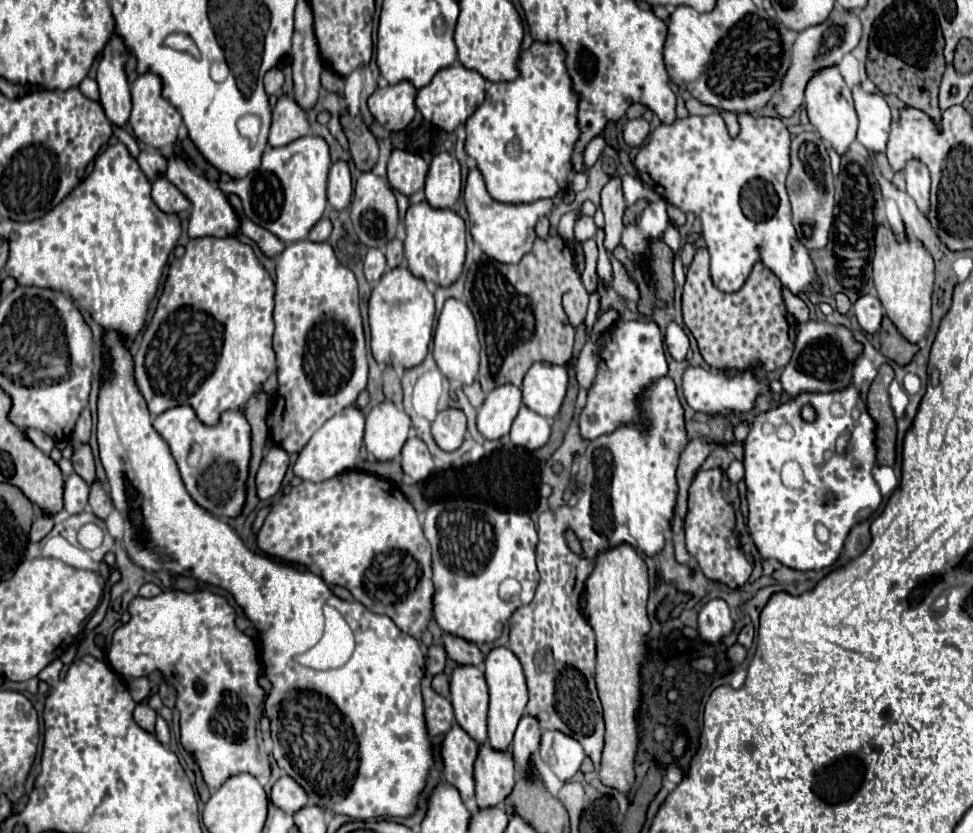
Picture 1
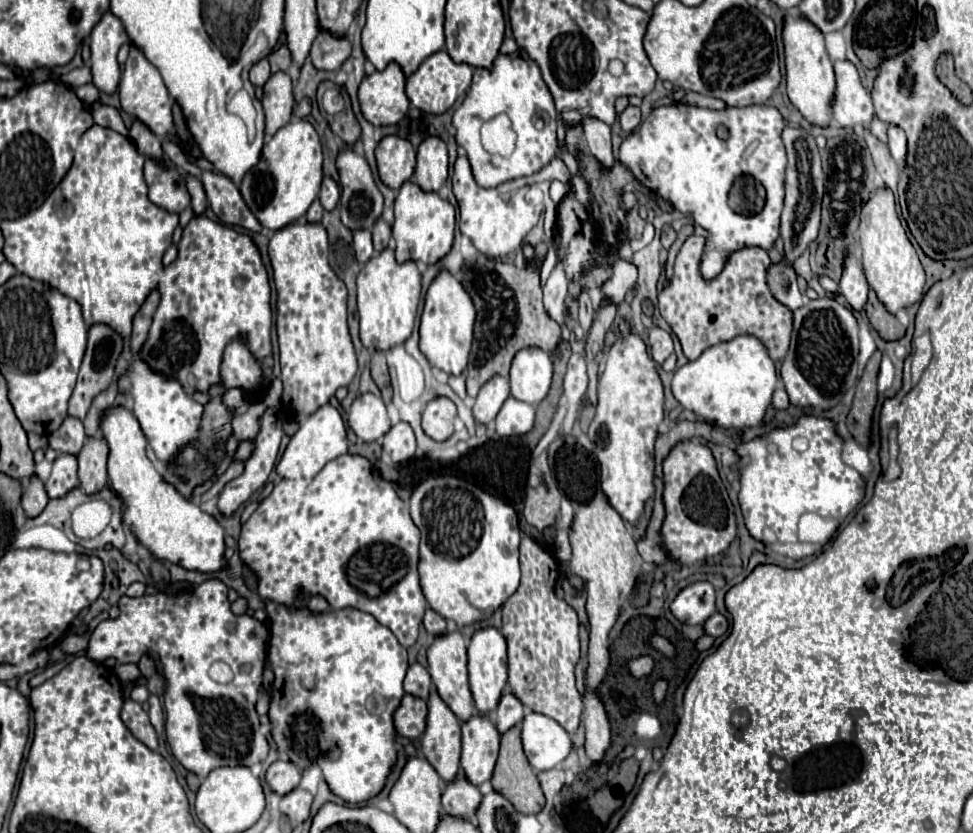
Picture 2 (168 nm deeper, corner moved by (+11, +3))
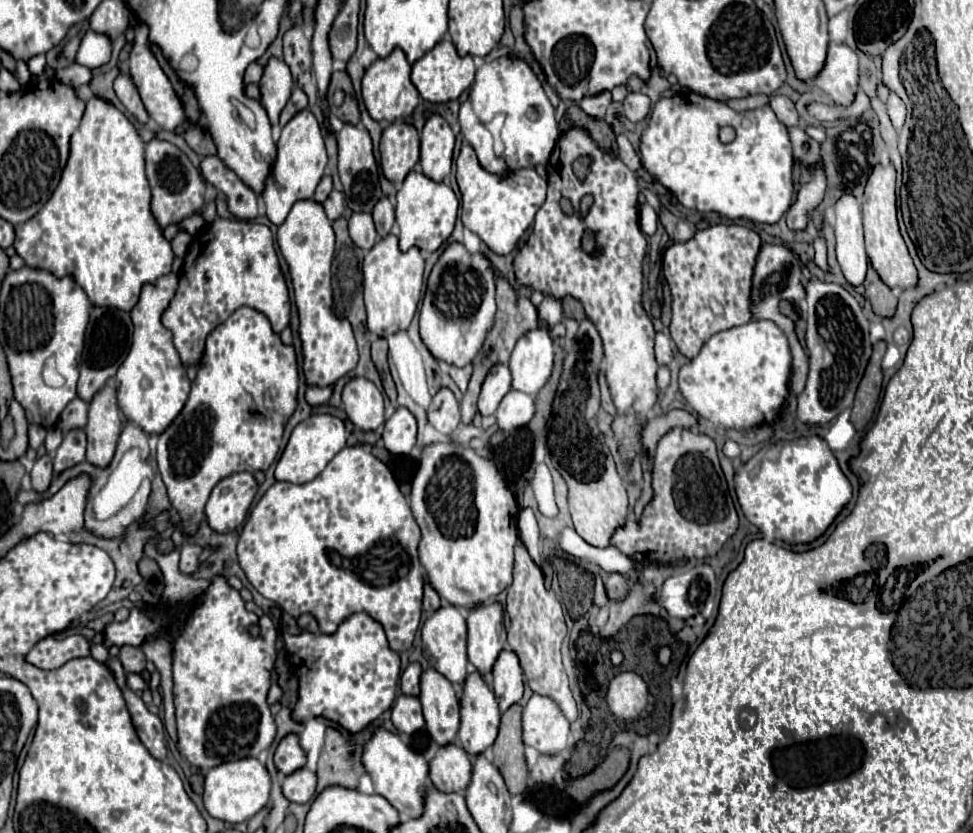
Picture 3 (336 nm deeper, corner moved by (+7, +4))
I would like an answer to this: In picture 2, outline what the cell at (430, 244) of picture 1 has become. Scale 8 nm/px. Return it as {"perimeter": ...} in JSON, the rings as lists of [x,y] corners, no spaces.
{"perimeter":[[[406,181],[394,205],[396,221],[392,225],[392,237],[396,241],[396,261],[424,261],[426,265],[434,265],[442,257],[446,257],[452,249],[454,241],[454,225],[456,225],[456,209],[438,197],[438,193],[424,193],[416,183]]]}

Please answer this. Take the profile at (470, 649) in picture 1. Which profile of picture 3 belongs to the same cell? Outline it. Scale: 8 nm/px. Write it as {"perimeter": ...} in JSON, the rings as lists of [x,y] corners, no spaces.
{"perimeter":[[[426,582],[424,584],[424,610],[426,612],[434,612],[434,610],[438,610],[440,608],[440,604],[442,604],[442,600],[440,600],[440,596],[438,596],[438,592]]]}

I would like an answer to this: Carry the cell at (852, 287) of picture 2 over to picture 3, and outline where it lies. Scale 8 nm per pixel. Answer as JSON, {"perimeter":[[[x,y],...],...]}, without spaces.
{"perimeter":[[[842,194],[834,204],[836,212],[836,256],[846,280],[860,286],[866,276],[868,256],[864,250],[860,202],[852,194]]]}

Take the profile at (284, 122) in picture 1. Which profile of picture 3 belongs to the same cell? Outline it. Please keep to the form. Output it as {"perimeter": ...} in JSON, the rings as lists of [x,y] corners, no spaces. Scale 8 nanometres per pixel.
{"perimeter":[[[270,58],[268,64],[264,66],[264,74],[258,86],[260,86],[260,104],[262,108],[266,108],[270,124],[278,126],[278,116],[286,106],[290,92],[294,88],[290,68],[286,66],[286,62]]]}

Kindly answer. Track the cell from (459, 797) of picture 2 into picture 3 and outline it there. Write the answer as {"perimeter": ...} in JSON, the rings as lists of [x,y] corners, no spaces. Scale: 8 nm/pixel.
{"perimeter":[[[458,744],[440,746],[428,766],[430,780],[440,792],[460,792],[470,782],[472,760],[470,754]]]}

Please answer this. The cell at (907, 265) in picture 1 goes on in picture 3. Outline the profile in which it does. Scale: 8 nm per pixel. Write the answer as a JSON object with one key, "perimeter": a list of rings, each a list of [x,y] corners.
{"perimeter":[[[878,164],[878,168],[872,170],[868,176],[866,188],[864,188],[864,198],[862,198],[862,216],[864,216],[864,238],[866,238],[866,252],[880,274],[880,278],[890,286],[916,286],[916,268],[912,264],[912,258],[908,254],[908,248],[900,236],[898,230],[898,220],[896,220],[896,194],[894,194],[894,184],[896,184],[896,170],[892,164]]]}

